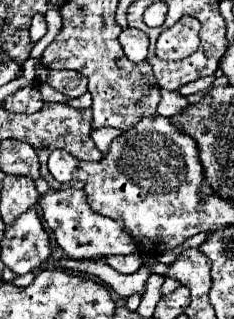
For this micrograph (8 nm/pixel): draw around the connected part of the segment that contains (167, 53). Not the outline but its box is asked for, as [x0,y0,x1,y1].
[157,17,201,61]

